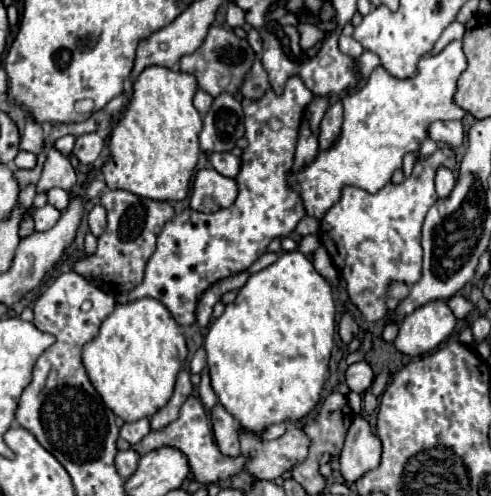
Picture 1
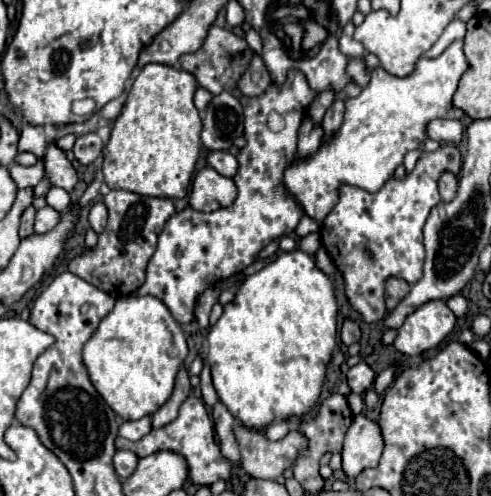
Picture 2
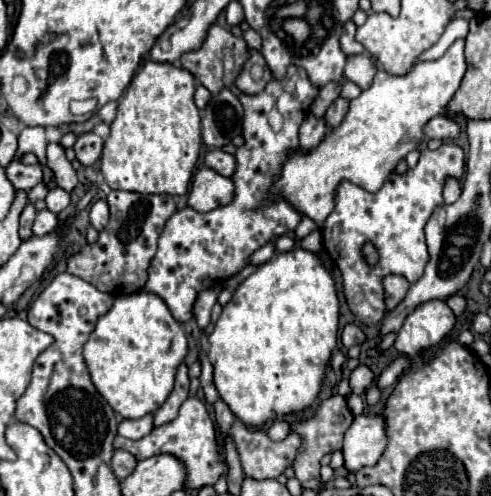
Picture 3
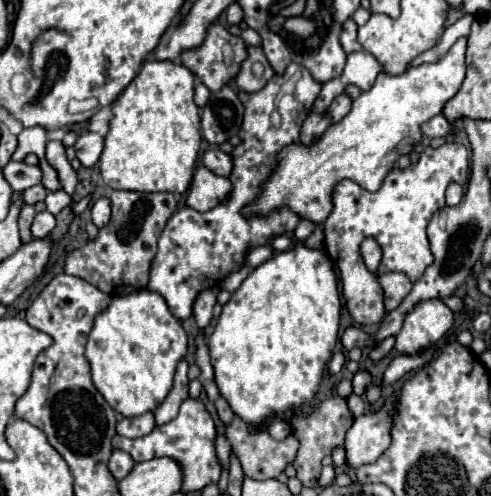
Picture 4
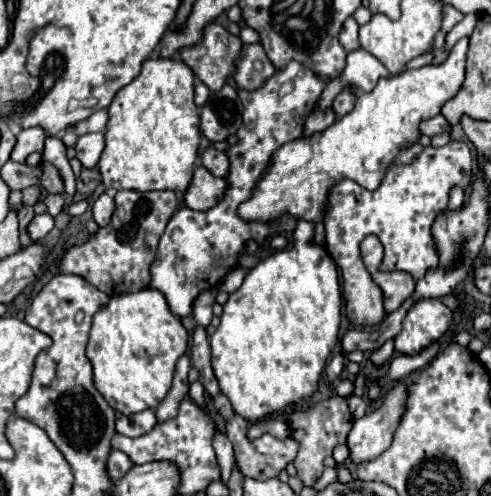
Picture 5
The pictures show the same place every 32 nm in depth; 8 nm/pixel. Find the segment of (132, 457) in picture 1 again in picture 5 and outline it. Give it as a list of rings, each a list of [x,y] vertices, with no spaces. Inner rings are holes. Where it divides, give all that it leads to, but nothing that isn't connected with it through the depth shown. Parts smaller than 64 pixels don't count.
[[[112,450],[110,452],[110,458],[106,462],[106,472],[108,472],[108,476],[112,480],[122,478],[130,468],[132,468],[132,462],[124,452],[120,452],[120,450]]]

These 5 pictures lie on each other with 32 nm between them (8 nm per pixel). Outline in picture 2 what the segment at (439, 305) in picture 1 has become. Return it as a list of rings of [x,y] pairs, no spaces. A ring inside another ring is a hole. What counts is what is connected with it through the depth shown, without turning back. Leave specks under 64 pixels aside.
[[[430,300],[416,308],[402,324],[396,336],[396,350],[418,356],[436,348],[454,328],[456,316],[442,300]]]

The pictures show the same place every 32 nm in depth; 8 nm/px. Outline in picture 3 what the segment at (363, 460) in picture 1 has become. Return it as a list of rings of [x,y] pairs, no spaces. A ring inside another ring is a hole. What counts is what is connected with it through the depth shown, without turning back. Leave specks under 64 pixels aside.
[[[360,414],[354,418],[352,426],[344,436],[344,466],[352,472],[362,466],[372,466],[378,462],[382,452],[388,446],[386,420],[384,414],[366,416]]]

